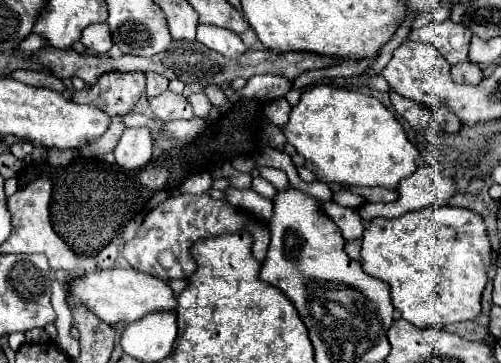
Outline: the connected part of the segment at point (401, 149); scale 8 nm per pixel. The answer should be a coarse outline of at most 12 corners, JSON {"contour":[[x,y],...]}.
{"contour":[[314,86],[282,134],[316,180],[396,190],[420,152],[374,96]]}

